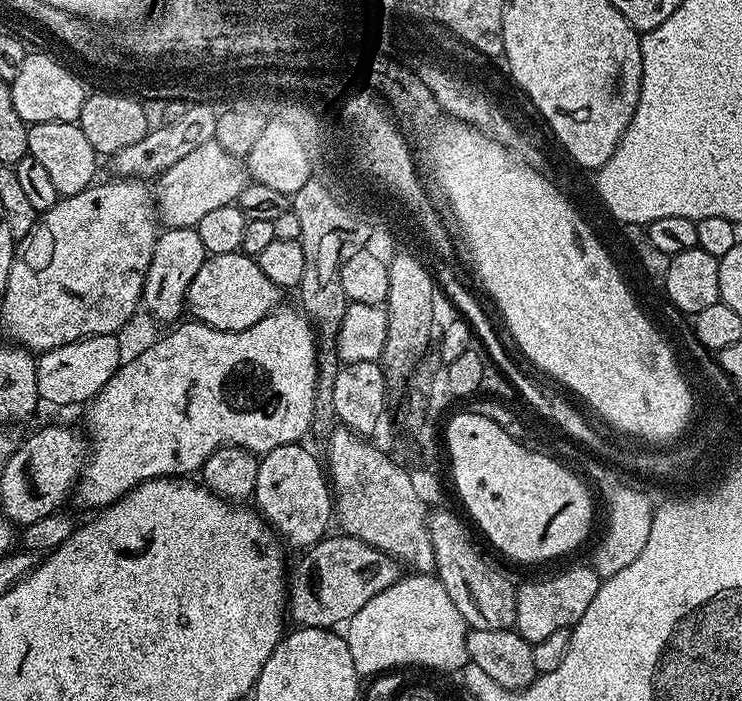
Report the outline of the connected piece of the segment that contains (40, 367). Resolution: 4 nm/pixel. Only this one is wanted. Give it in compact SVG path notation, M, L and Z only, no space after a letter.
M115 335L87 336L66 346L43 353L36 362L36 381L41 401L48 404L80 404L91 401L93 396L110 382L110 378L120 368L120 344Z

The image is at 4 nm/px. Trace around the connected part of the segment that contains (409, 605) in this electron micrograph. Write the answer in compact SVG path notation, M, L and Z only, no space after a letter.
M408 574L396 580L394 586L382 590L382 594L374 594L354 618L347 621L346 639L350 646L350 658L354 658L354 666L361 677L375 677L389 670L400 670L403 664L421 664L424 668L437 668L440 672L459 673L468 659L468 623L458 614L458 606L450 602L450 594L442 586L442 582L432 574Z

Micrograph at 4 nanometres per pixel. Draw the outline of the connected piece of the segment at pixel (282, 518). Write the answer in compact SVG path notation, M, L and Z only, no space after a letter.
M303 443L274 446L259 457L258 482L254 493L255 507L285 541L307 550L325 539L328 523L334 520L334 497L325 469Z

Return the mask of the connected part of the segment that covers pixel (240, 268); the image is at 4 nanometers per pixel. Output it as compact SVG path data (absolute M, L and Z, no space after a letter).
M241 251L231 252L205 259L202 270L194 274L194 282L190 282L188 287L186 308L196 315L193 317L199 323L227 332L241 332L266 318L281 303L280 296L281 289L262 274L259 263L253 257Z

